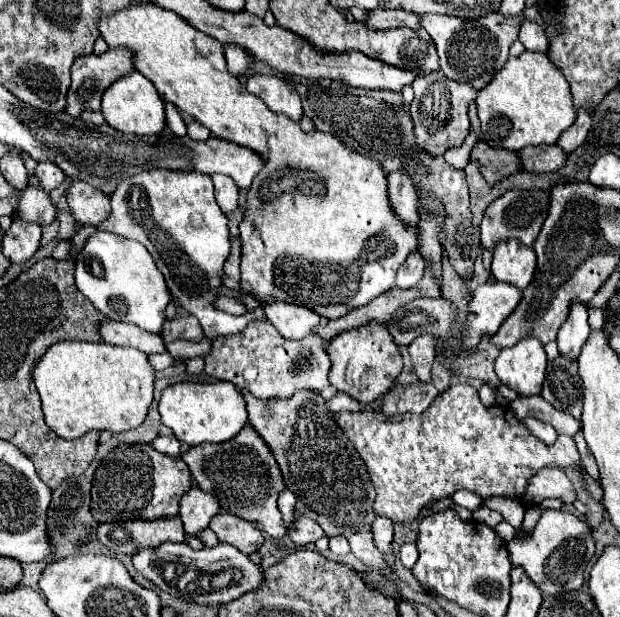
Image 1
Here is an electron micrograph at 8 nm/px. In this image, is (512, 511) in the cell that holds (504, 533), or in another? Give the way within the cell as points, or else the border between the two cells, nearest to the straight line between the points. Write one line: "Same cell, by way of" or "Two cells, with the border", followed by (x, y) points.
Two cells, with the border (504, 521), (508, 522), (508, 524), (511, 524), (512, 527), (517, 529)

